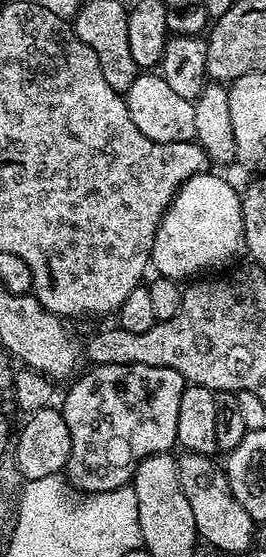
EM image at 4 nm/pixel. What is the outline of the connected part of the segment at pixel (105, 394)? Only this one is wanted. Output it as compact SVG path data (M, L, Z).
M105 364L91 366L88 371L88 374L80 373L70 383L72 386L61 403L65 428L69 428L71 441L65 477L76 491L100 494L128 485L134 479L135 469L141 460L154 454L166 454L176 445L177 412L181 412L185 380L181 372L173 372L173 368L149 364Z

